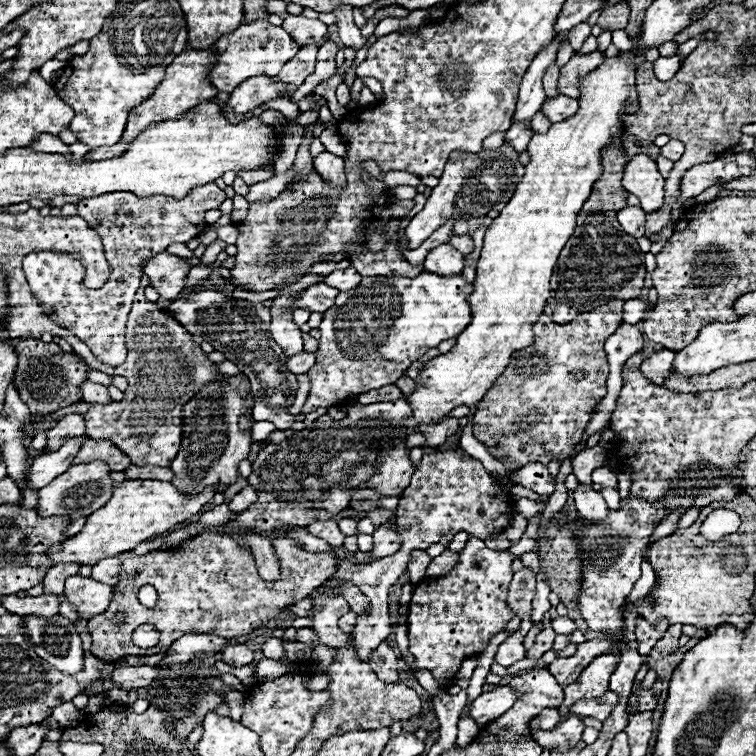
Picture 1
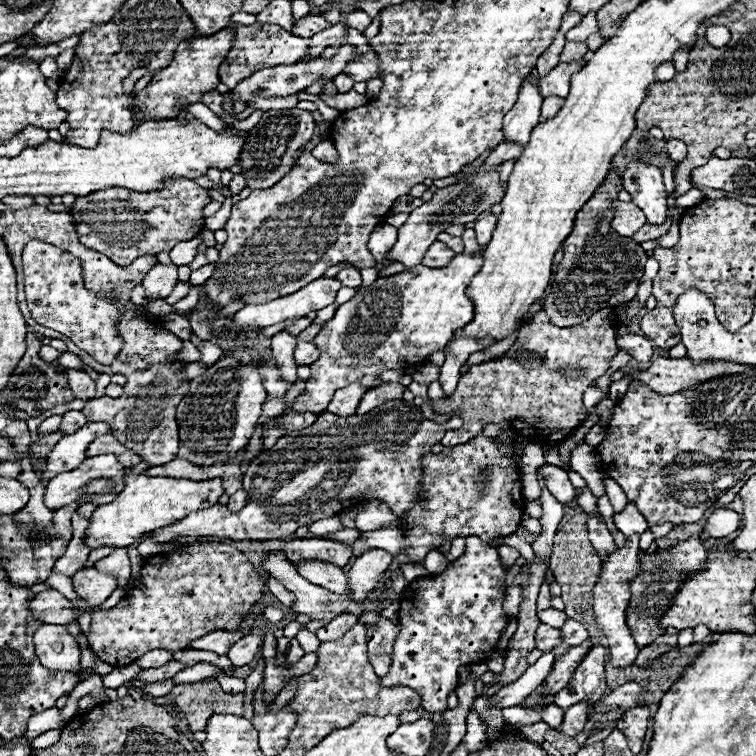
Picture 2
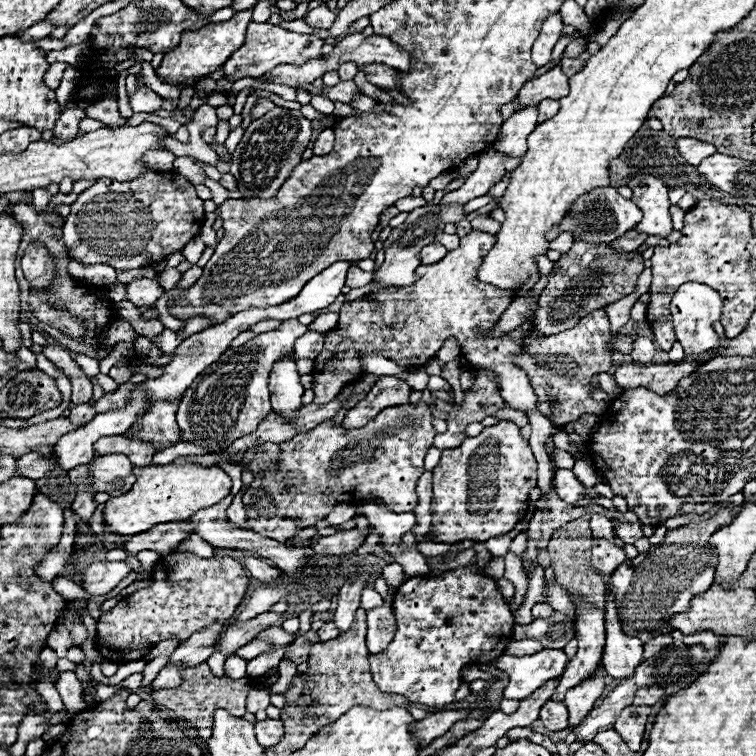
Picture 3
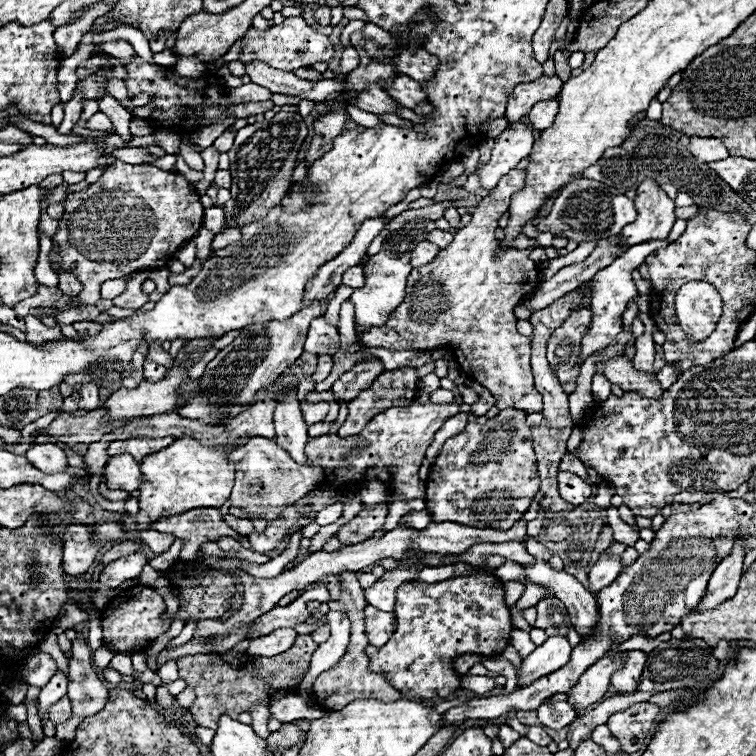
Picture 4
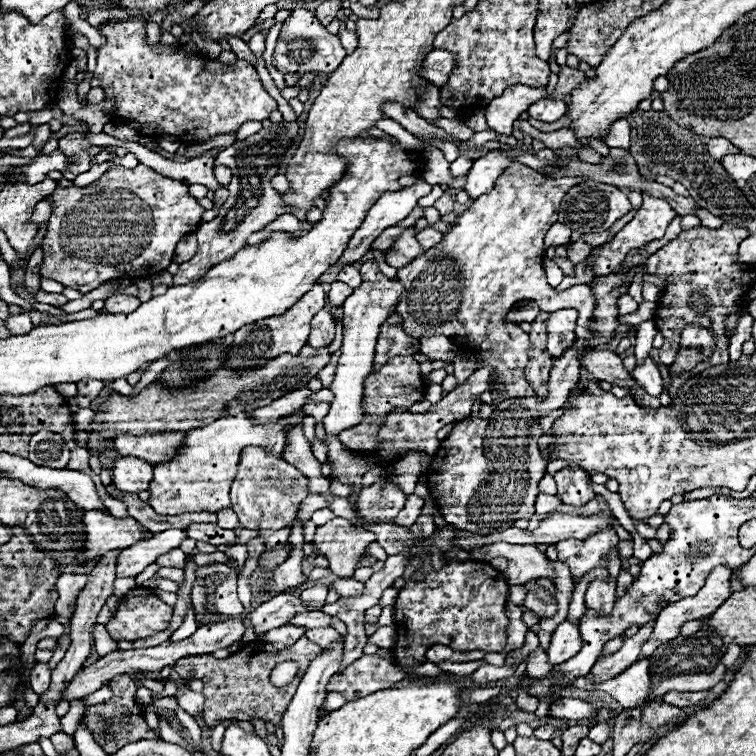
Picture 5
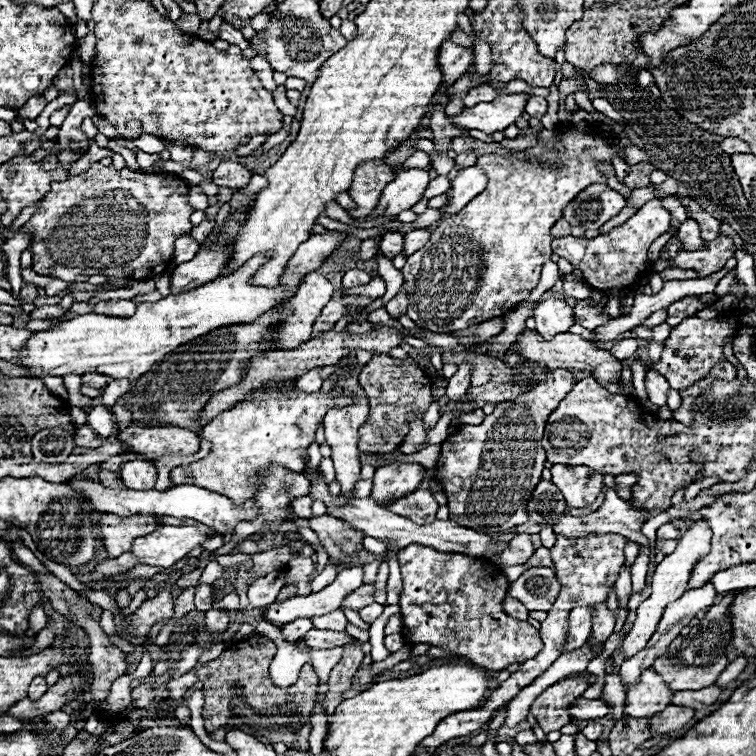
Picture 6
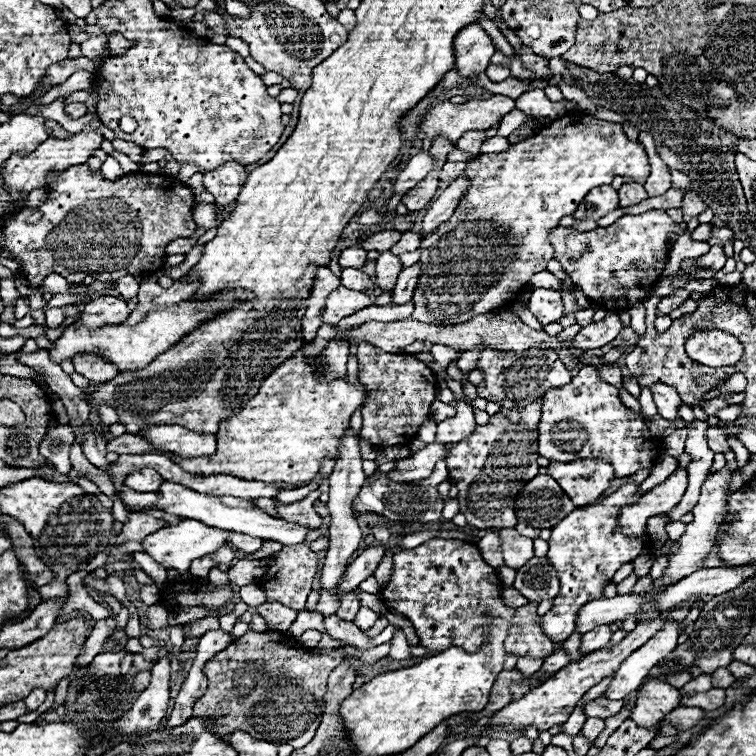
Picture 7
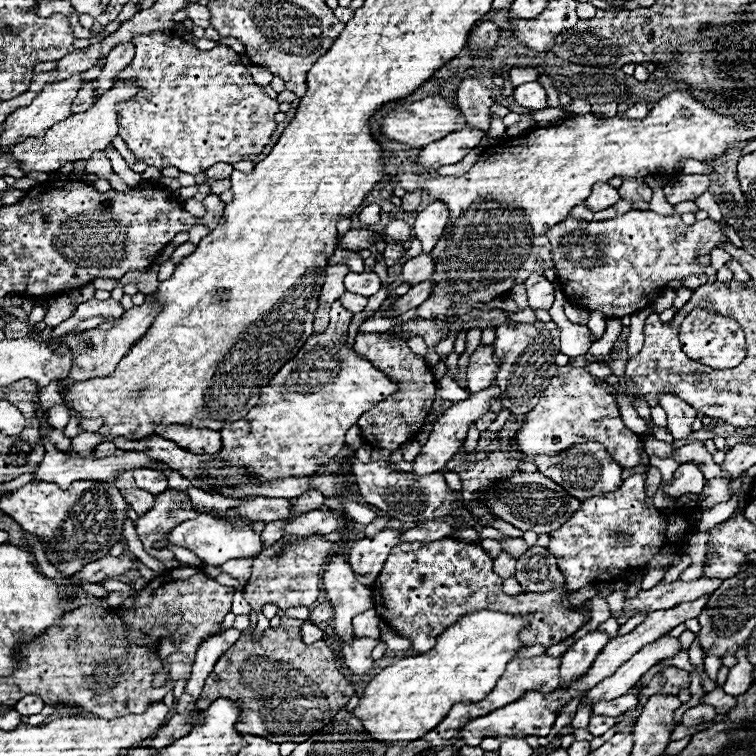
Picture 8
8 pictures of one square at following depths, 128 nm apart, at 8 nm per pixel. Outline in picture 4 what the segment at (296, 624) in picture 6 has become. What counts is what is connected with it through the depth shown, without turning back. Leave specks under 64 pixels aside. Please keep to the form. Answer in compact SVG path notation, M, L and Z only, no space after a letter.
M274 630L266 636L258 636L250 640L248 646L248 656L276 656L286 652L294 640L296 640L296 630Z

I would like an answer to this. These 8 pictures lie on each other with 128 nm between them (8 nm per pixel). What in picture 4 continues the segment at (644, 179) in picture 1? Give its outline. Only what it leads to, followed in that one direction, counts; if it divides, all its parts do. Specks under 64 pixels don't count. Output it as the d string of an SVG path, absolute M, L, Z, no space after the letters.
M654 180L640 182L636 194L634 206L638 210L638 218L620 232L624 248L646 240L664 240L676 220L674 200L670 200Z

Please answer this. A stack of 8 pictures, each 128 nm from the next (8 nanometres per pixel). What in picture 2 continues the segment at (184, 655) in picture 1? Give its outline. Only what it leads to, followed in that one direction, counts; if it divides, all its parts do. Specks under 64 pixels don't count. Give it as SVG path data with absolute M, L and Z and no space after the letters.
M216 630L216 632L212 632L212 634L206 634L206 636L198 638L198 640L194 640L194 642L190 644L190 648L194 648L194 650L208 650L208 652L214 652L214 654L218 654L218 656L226 656L228 650L230 650L230 646L232 646L234 642L238 642L242 636L244 636L244 634L238 632L238 630L234 630L234 632Z

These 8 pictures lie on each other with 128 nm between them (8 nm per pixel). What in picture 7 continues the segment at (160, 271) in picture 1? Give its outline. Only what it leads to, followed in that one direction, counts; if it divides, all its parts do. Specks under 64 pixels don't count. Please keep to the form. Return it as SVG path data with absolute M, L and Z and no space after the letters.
M104 296L94 302L88 302L80 318L72 324L76 328L100 328L104 324L122 324L130 316L130 308L124 300L114 296Z

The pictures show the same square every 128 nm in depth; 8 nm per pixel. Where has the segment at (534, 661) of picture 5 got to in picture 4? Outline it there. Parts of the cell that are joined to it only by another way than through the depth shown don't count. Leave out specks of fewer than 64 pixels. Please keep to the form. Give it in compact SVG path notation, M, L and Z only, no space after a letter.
M518 628L512 630L512 642L510 644L520 652L522 658L526 658L526 654L530 654L536 648L536 644L530 640L530 634L526 634L526 632L518 630Z

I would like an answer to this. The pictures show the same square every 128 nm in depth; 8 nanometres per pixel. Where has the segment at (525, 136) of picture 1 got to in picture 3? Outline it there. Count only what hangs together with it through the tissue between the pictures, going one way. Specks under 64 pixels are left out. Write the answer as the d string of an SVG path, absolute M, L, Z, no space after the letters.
M484 150L482 154L478 154L480 166L468 176L468 180L464 182L462 188L444 194L444 198L440 200L440 206L450 206L450 204L460 204L464 206L466 202L484 196L496 182L500 182L500 178L514 170L520 160L512 160L512 158L502 158L496 150Z

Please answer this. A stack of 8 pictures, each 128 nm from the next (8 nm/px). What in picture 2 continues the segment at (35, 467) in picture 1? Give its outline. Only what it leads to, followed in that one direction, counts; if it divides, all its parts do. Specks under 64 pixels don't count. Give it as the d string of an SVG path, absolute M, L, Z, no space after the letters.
M88 422L74 434L66 434L50 452L50 456L44 460L42 466L42 478L50 480L54 474L62 474L64 470L74 470L78 468L84 458L88 444L98 438L98 434L112 434L114 430L110 428L108 422Z

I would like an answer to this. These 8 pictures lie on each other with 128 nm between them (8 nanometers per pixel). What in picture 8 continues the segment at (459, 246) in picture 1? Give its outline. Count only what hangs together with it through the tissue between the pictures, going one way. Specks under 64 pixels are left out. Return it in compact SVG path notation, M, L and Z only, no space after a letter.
M390 244L390 246L386 246L386 250L384 250L384 258L386 258L386 264L388 264L388 266L394 266L402 256L404 256L402 244Z

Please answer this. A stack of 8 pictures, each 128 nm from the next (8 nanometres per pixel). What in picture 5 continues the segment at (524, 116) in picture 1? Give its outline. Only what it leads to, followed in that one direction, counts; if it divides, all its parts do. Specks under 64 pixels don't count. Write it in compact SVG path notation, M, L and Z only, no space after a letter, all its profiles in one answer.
M494 152L486 158L478 158L468 176L466 176L466 184L464 184L464 190L468 192L470 200L486 194L492 190L498 174L502 174L502 170L506 170L506 166L510 164L512 160L500 152Z

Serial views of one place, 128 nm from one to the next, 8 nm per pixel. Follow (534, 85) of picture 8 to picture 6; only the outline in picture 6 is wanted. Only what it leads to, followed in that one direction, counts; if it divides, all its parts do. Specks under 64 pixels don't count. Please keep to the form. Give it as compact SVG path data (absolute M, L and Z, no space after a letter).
M530 96L528 102L526 102L526 114L534 116L534 118L542 118L546 114L546 98L540 98L540 96Z

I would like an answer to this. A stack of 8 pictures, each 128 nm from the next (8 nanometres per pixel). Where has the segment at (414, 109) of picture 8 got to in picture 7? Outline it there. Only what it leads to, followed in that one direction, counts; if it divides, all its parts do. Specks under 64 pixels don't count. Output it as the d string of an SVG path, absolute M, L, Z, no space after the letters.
M496 94L496 96L488 98L488 100L470 100L466 104L452 104L450 100L442 100L442 102L434 104L432 108L428 108L424 116L420 116L418 130L422 132L422 150L429 150L436 136L450 138L450 142L454 144L468 130L488 130L496 122L500 122L504 114L514 110L514 106L516 104L514 104L512 98L500 96L500 94Z

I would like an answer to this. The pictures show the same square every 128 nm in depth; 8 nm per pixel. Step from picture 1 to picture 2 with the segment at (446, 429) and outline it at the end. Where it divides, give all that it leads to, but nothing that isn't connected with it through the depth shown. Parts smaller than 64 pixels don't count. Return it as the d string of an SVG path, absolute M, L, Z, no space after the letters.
M390 400L364 416L342 418L330 412L322 412L310 428L304 428L298 434L282 436L272 450L262 450L256 456L256 460L252 460L252 464L248 466L244 474L244 490L248 498L266 498L266 494L270 494L270 500L264 502L250 500L238 514L232 514L222 504L212 506L210 510L198 510L188 518L182 518L182 522L174 522L172 526L162 526L152 530L150 534L146 534L146 538L152 538L154 542L160 544L172 542L174 538L180 536L196 536L196 538L218 536L230 540L250 540L250 538L280 540L288 538L300 526L310 526L316 520L330 518L366 500L382 500L396 516L402 516L418 502L420 476L422 476L420 460L426 452L430 452L434 444L440 442L442 434L444 430L440 424L424 418L422 410L406 400Z

